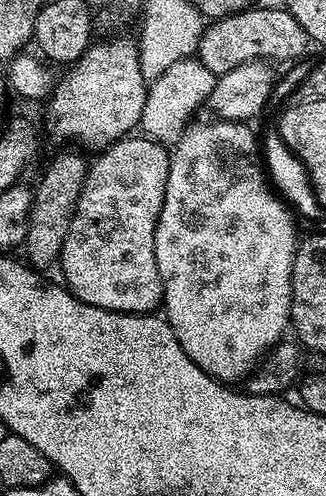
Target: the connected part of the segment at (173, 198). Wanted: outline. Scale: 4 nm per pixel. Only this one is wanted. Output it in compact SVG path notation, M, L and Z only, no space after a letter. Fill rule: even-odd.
M213 118L212 123L193 121L182 133L182 137L171 148L168 156L168 176L166 177L166 197L162 201L162 213L158 217L158 225L154 233L154 257L158 261L158 273L164 282L163 318L168 320L174 329L174 337L184 352L213 379L225 385L236 385L247 380L256 370L264 356L281 342L280 335L289 326L292 317L292 266L298 246L298 228L294 215L286 206L285 200L270 186L269 177L262 166L258 151L258 135L251 131L249 124L235 119Z

